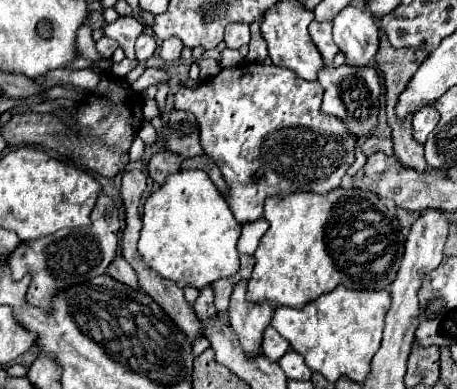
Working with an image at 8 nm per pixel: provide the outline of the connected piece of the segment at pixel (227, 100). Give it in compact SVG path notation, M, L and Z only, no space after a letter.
M243 62L201 82L197 88L181 88L175 94L175 108L195 114L199 122L199 138L203 152L219 166L227 184L227 204L239 224L255 222L263 216L267 196L285 196L291 192L329 192L341 184L345 170L353 164L355 138L341 120L319 112L323 88L319 82L305 82L287 68Z

